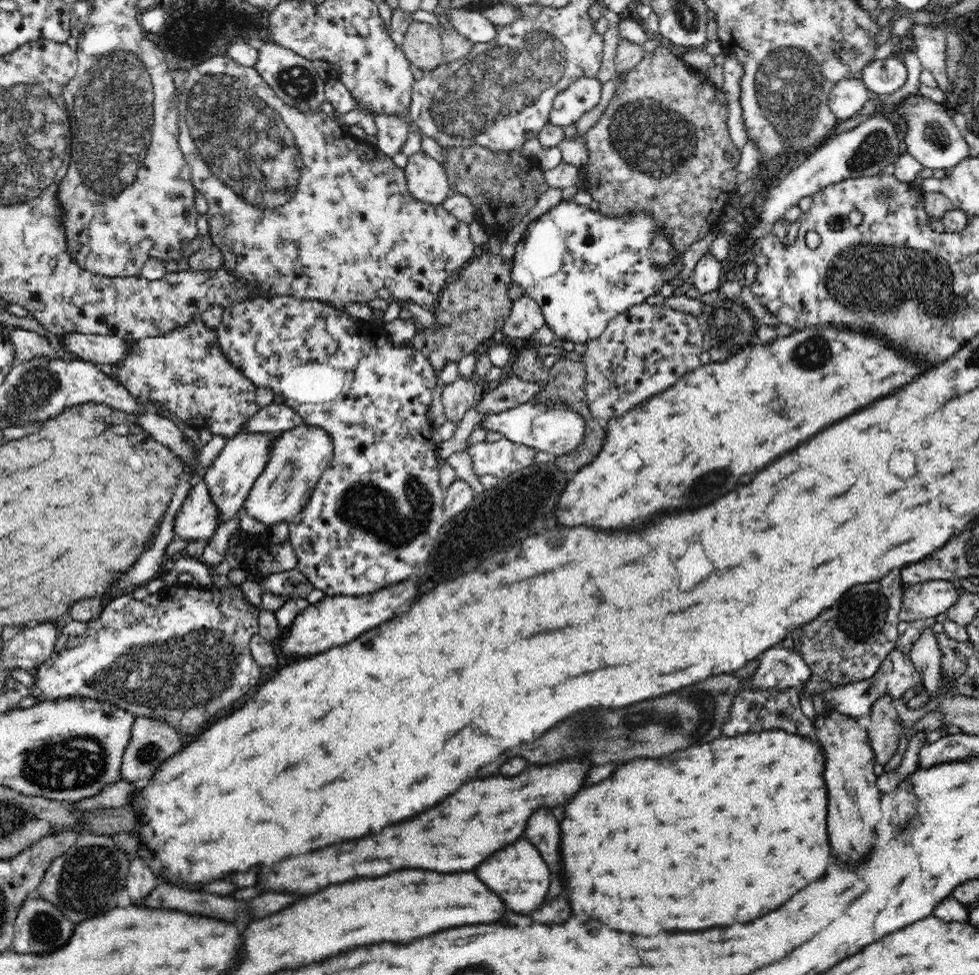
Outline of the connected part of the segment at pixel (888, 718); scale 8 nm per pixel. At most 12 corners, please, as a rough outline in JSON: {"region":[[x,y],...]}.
{"region":[[889,694],[864,722],[879,765],[896,754],[904,728]]}

